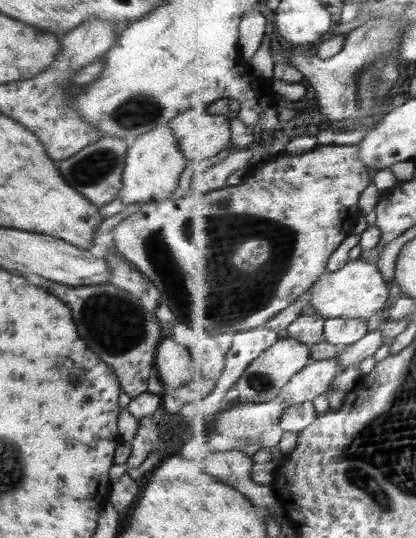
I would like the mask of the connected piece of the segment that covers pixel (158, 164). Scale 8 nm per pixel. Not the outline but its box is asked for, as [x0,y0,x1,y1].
[118,123,187,206]

